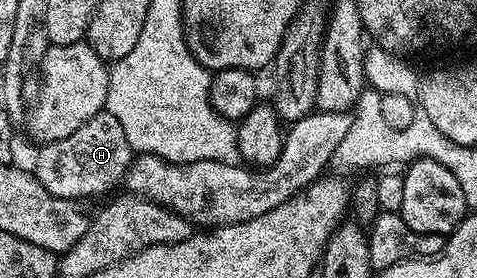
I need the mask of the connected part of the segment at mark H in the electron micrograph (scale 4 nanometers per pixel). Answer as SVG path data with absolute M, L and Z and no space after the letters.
M107 111L86 119L78 131L66 135L66 139L46 141L36 153L34 175L50 191L67 201L79 202L80 197L96 197L99 193L111 194L116 184L123 182L134 160L134 150L118 124L118 119Z

